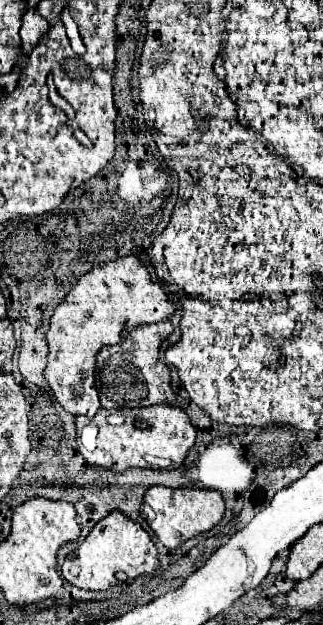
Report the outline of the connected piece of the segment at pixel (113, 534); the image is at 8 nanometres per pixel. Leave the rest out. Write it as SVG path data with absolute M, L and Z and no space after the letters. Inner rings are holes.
M114 511L106 519L102 519L90 531L84 543L64 561L62 577L80 589L106 591L112 585L122 585L122 579L118 579L118 573L126 573L134 581L140 575L154 573L158 567L160 567L160 557L150 535L138 523Z

